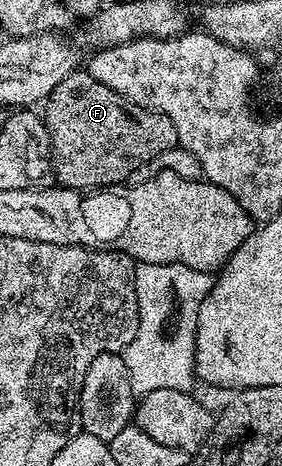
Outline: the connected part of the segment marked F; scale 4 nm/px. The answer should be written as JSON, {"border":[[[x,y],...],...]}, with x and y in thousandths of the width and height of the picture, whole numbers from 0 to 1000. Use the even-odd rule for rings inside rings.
{"border":[[[294,146],[188,189],[163,227],[188,382],[241,408],[344,408],[447,393],[472,361],[500,361],[500,352],[571,326],[635,313],[628,283],[585,247],[461,225],[411,193],[358,180]]]}

